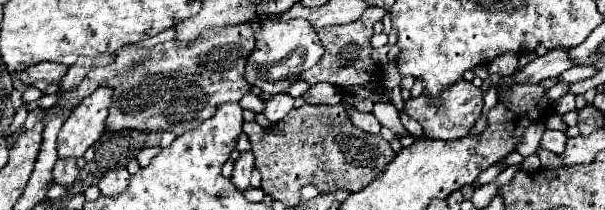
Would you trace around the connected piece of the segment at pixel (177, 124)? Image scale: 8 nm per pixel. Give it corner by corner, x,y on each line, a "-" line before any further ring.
261,21
243,25
229,25
201,33
191,45
175,41
161,43
153,49
123,47
117,53
115,63
99,69
91,69
79,87
71,89
57,105
79,105
101,83
115,89
113,103
107,117
109,131
139,129
139,131
173,131
181,135
199,127
205,119
229,101
239,101
251,91
245,79
245,63
255,47
255,33
261,29

